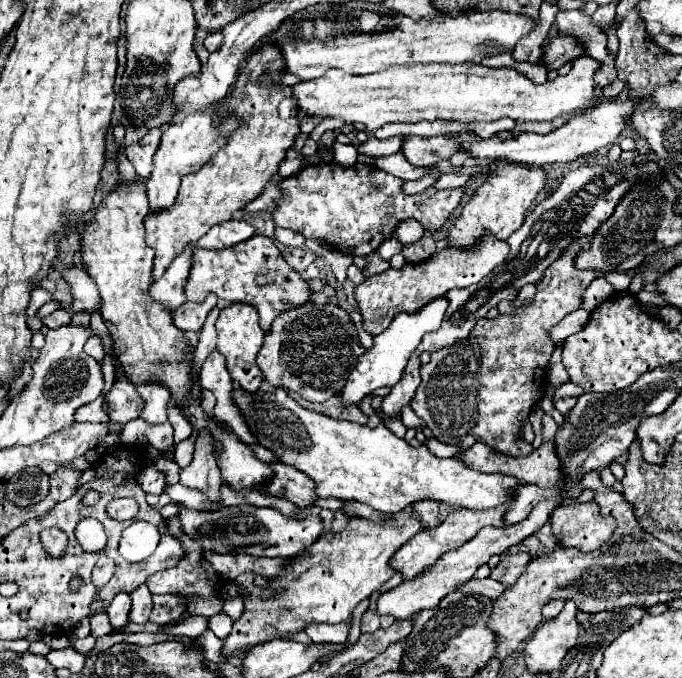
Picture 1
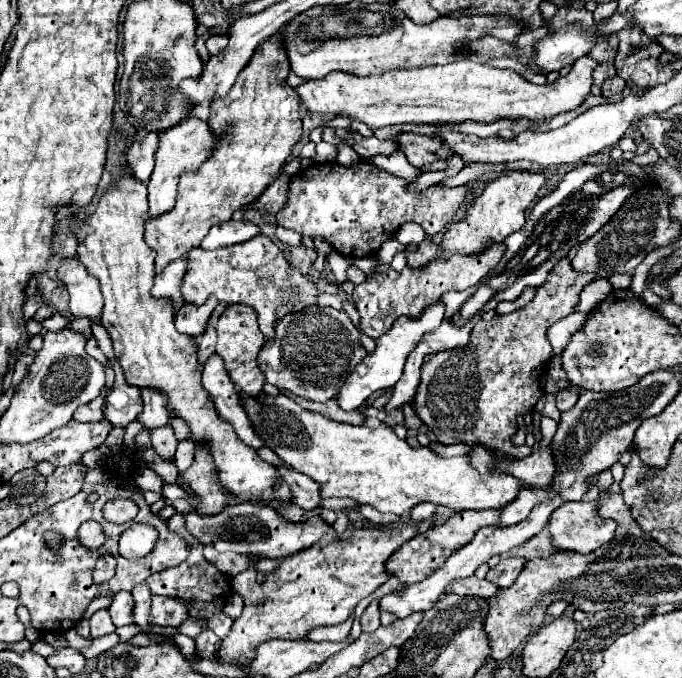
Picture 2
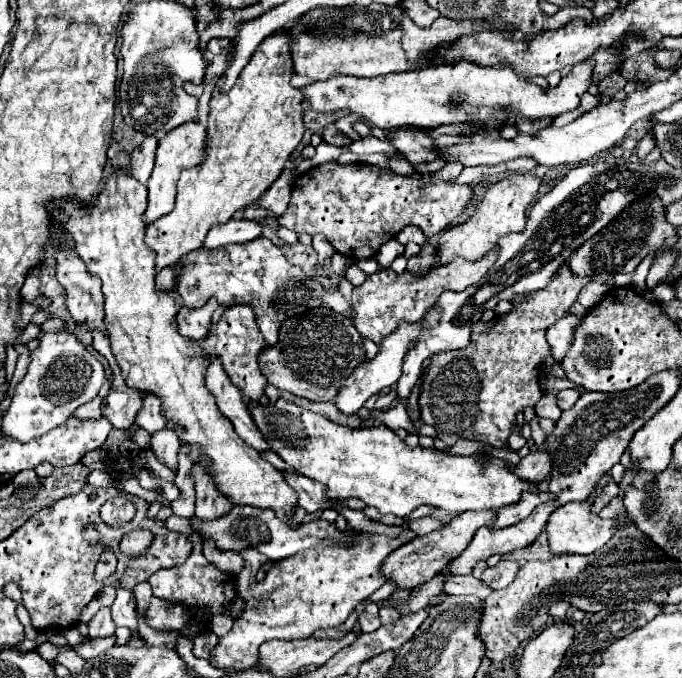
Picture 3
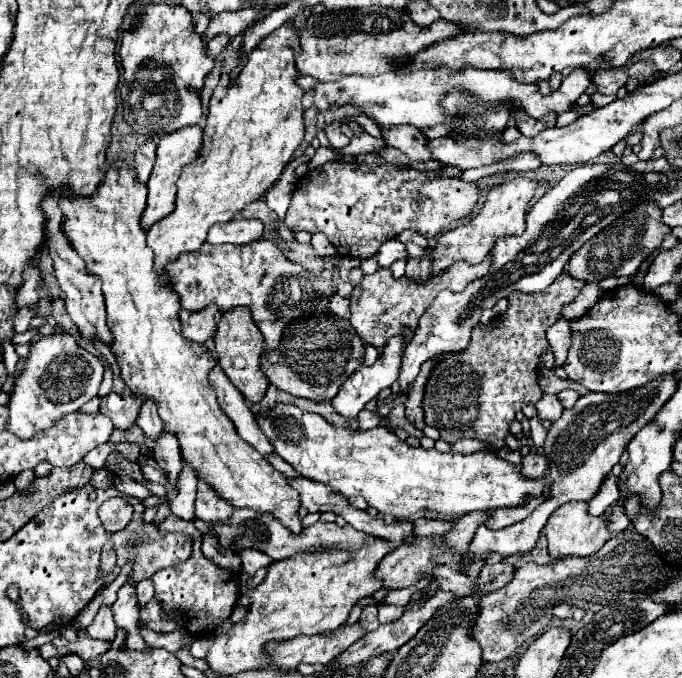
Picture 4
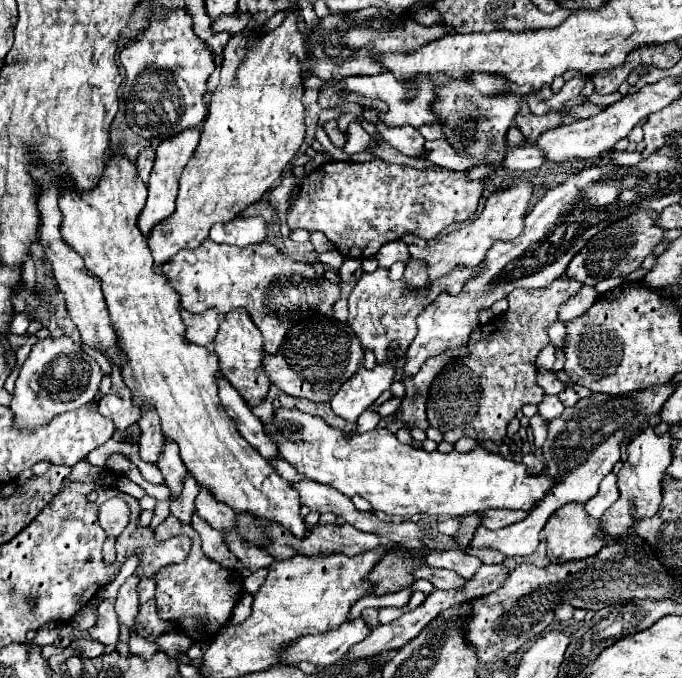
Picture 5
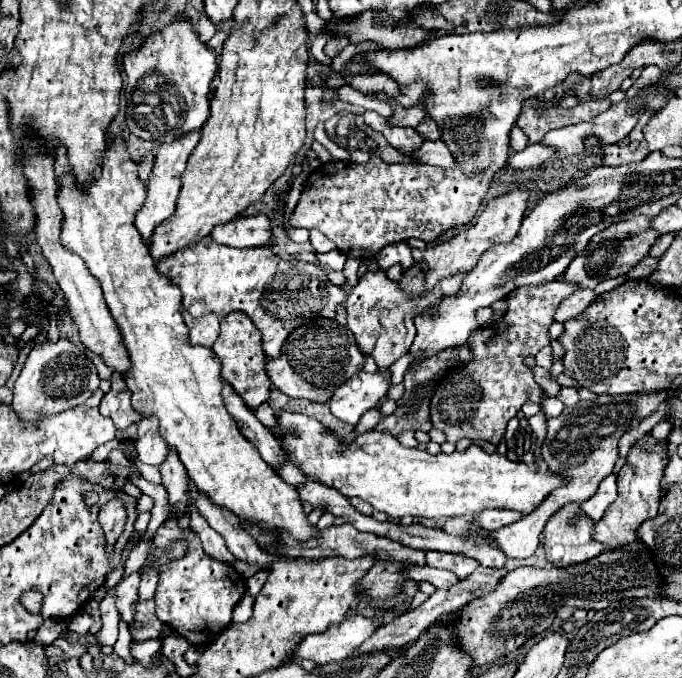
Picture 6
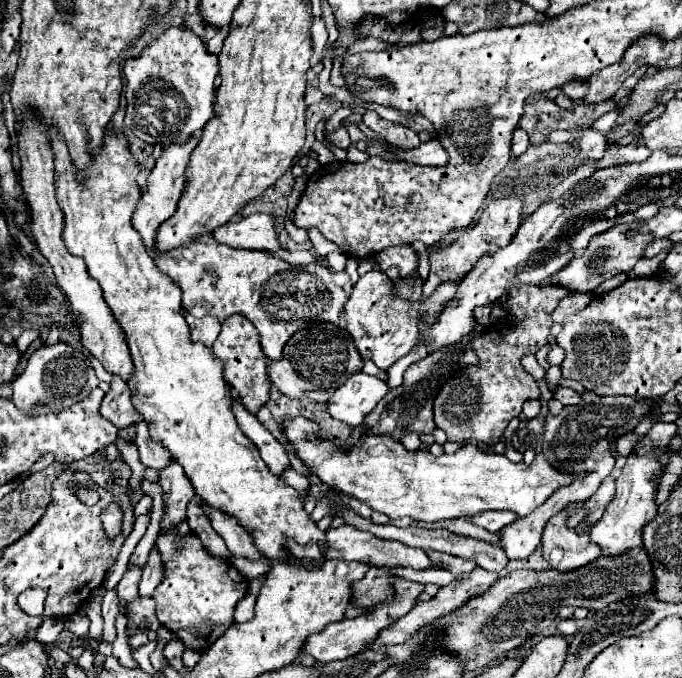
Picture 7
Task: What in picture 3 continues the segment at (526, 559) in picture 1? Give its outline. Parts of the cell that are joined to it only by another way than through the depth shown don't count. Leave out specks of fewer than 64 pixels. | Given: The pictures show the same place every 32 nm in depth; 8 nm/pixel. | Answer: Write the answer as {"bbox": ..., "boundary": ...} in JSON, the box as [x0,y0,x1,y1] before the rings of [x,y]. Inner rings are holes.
{"bbox":[482,560,520,588],"boundary":[[[500,560],[496,566],[486,568],[482,580],[492,588],[508,588],[520,570],[520,562],[516,560]]]}

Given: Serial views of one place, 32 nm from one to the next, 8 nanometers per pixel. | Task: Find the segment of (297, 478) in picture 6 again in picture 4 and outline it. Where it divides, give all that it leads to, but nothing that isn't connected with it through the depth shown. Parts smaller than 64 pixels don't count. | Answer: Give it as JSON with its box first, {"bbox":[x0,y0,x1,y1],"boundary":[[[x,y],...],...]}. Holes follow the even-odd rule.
{"bbox":[266,454,298,478],"boundary":[[[268,454],[266,460],[268,460],[268,462],[270,462],[282,476],[286,476],[286,478],[294,478],[294,476],[298,476],[298,472],[296,472],[290,464],[286,464],[284,460],[280,460],[276,454]]]}

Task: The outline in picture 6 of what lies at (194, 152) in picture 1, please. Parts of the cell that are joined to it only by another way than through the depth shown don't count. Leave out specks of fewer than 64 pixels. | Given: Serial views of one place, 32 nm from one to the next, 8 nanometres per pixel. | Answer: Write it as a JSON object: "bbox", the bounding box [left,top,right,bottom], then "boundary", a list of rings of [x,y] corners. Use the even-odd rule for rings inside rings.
{"bbox":[136,132,200,242],"boundary":[[[188,132],[188,136],[182,136],[180,140],[174,140],[170,144],[160,144],[158,154],[156,154],[156,160],[154,160],[154,168],[150,172],[148,186],[146,186],[146,190],[148,190],[146,202],[140,208],[140,212],[136,214],[136,228],[144,236],[146,242],[150,242],[150,236],[152,236],[154,228],[174,212],[176,198],[178,198],[178,192],[180,192],[180,184],[182,184],[180,182],[180,176],[182,176],[182,172],[186,168],[186,162],[190,158],[192,150],[198,144],[198,138],[200,138],[198,132]]]}

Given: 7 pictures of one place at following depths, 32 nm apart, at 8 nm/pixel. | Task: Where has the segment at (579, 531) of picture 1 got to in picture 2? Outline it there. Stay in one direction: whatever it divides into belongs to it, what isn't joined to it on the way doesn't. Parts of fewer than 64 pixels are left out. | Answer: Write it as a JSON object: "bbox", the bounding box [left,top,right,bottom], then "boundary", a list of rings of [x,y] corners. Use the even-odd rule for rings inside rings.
{"bbox":[550,502,616,554],"boundary":[[[566,502],[550,516],[550,534],[556,550],[590,554],[608,544],[614,530],[616,522],[600,518],[596,502]]]}

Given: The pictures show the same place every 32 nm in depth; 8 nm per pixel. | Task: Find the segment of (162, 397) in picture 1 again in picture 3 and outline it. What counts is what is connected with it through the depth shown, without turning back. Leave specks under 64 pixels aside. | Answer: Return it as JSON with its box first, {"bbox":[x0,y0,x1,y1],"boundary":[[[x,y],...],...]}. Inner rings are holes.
{"bbox":[136,396,164,432],"boundary":[[[142,396],[144,398],[144,408],[136,416],[136,424],[148,432],[156,432],[164,428],[164,416],[160,416],[160,400],[156,396]]]}

